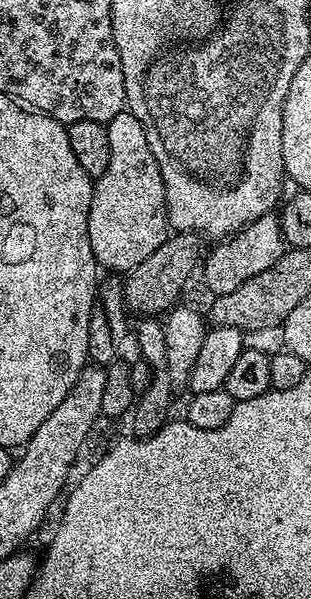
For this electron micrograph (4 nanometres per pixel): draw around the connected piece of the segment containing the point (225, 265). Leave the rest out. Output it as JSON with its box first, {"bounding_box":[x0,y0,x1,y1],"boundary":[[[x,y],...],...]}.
{"bounding_box":[203,211,287,296],"boundary":[[[276,211],[263,214],[259,218],[255,218],[255,222],[251,222],[246,228],[240,228],[234,232],[232,236],[214,243],[213,249],[208,249],[207,255],[203,260],[203,272],[205,268],[205,284],[210,288],[213,296],[222,296],[223,294],[231,294],[231,290],[243,286],[243,282],[247,282],[247,278],[255,278],[255,274],[263,274],[263,270],[275,266],[275,262],[279,262],[279,258],[287,250],[285,243],[285,235],[281,229],[281,217]]]}

